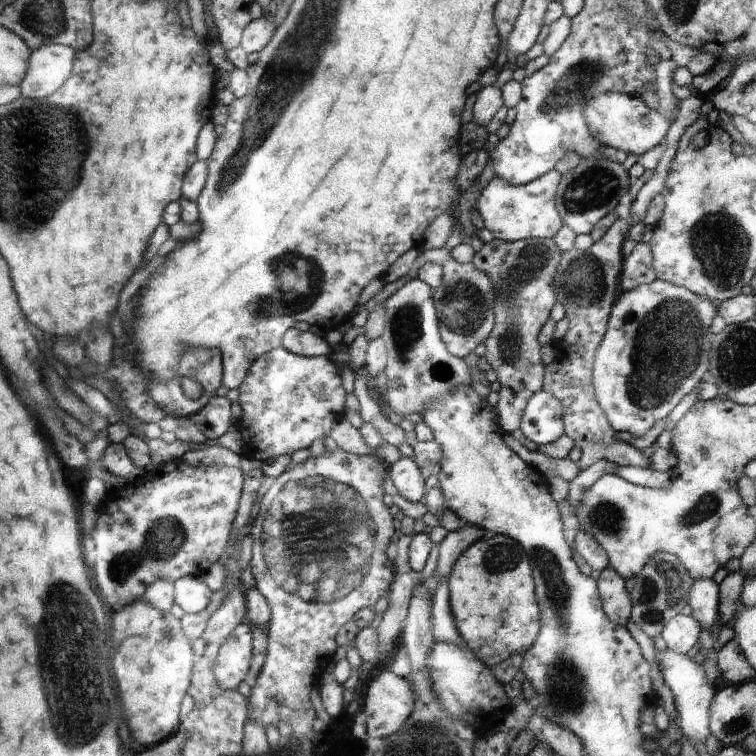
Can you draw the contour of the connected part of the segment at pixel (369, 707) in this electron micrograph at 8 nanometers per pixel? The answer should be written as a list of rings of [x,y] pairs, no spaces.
[[[378,670],[363,705],[368,736],[384,738],[398,733],[413,713],[412,708],[414,692],[410,684],[388,670]]]

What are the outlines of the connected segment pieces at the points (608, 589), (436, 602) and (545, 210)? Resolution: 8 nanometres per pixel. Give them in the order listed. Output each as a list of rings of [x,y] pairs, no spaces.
[[[612,567],[605,568],[597,580],[600,598],[603,600],[604,611],[620,626],[631,621],[632,602],[626,590],[624,579]]]
[[[442,578],[434,590],[431,622],[434,627],[435,642],[448,642],[460,646],[464,643],[452,616],[449,599],[448,578]]]
[[[554,168],[520,186],[514,186],[506,178],[495,176],[478,196],[476,211],[485,226],[494,231],[496,240],[514,242],[526,238],[553,239],[562,228],[564,221],[556,203],[559,182],[562,175]]]

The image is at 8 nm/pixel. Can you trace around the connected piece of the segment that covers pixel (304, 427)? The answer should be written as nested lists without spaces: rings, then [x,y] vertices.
[[[283,346],[262,354],[251,366],[246,380],[239,386],[242,417],[239,428],[252,440],[252,454],[266,452],[268,458],[308,448],[316,438],[322,439],[334,428],[336,414],[344,410],[344,388],[338,370],[325,356],[304,357]]]

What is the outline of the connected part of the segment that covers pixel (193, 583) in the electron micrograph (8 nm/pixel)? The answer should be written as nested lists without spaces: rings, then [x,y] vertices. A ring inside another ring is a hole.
[[[188,575],[174,581],[176,602],[186,614],[202,612],[210,604],[212,591],[198,575]]]

